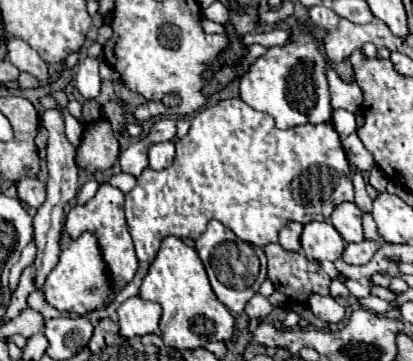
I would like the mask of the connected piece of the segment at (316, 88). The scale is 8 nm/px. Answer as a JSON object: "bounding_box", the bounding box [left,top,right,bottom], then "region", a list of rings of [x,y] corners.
{"bounding_box":[239,23,333,129],"region":[[[301,23],[293,27],[291,37],[291,43],[269,49],[251,65],[251,71],[241,77],[239,97],[253,109],[273,115],[279,129],[289,129],[305,123],[327,123],[331,121],[333,109],[329,83],[325,77],[325,53],[315,37]]]}

